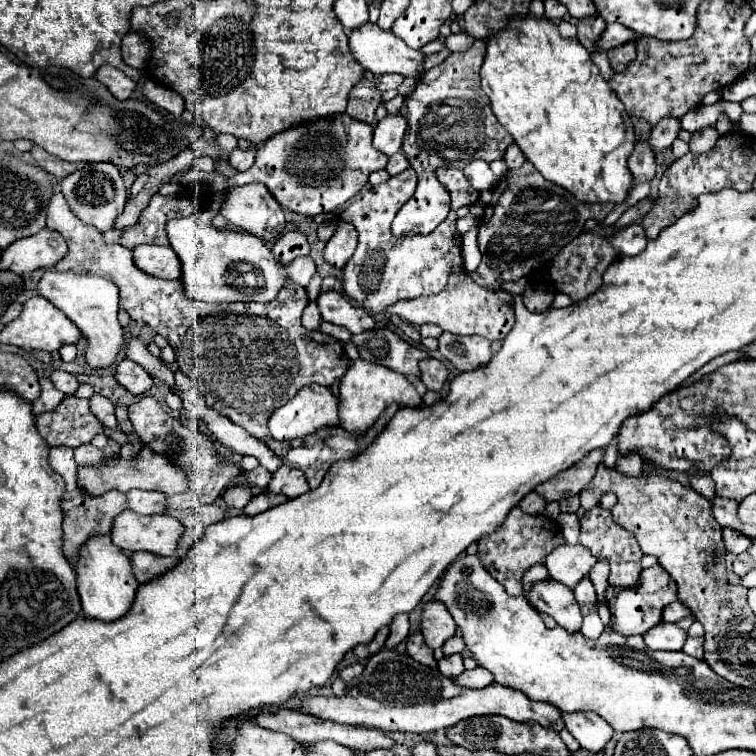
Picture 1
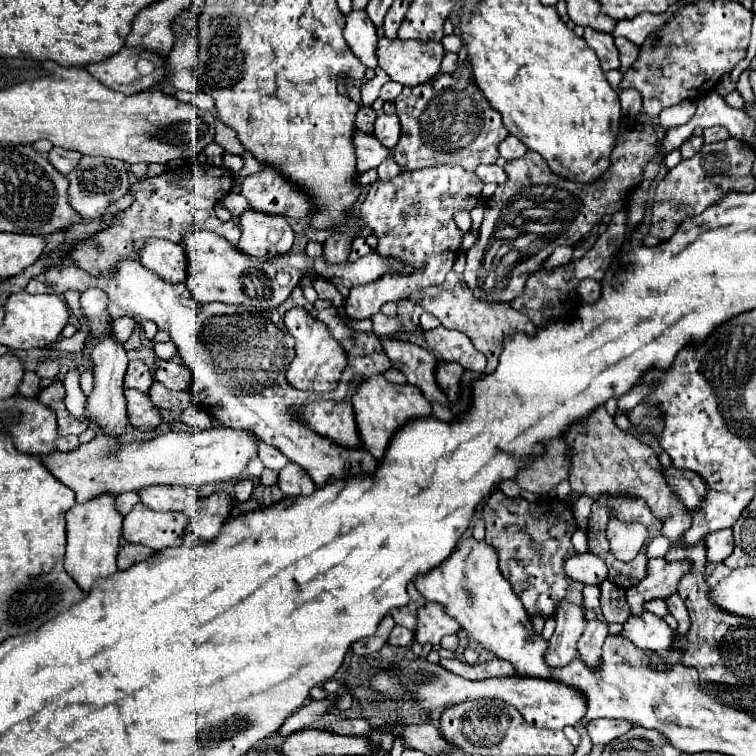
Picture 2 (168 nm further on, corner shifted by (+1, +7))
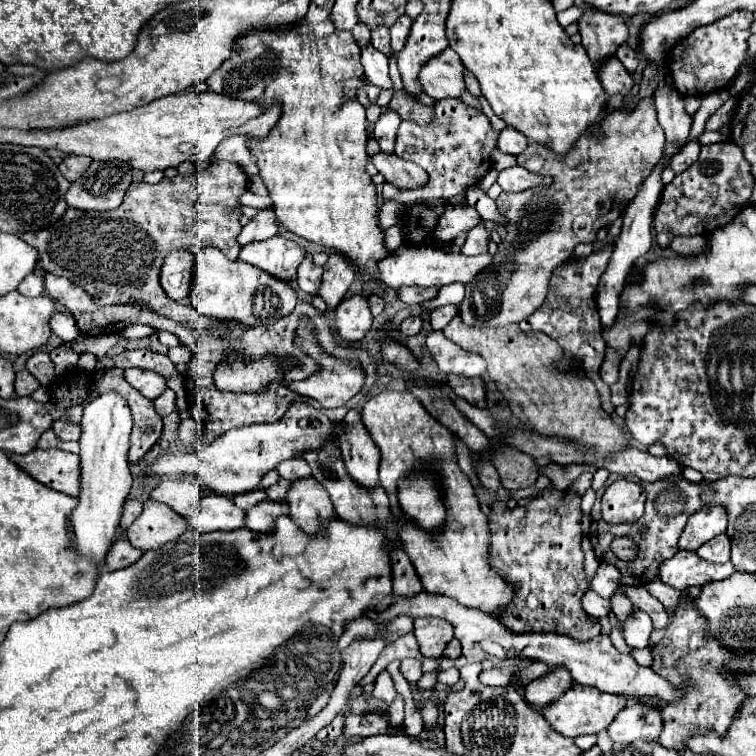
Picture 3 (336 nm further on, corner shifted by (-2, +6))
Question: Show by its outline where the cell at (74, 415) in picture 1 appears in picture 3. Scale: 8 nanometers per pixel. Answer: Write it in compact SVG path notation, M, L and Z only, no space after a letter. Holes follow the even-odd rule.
M65 419L55 421L51 425L51 429L55 431L55 435L57 435L59 441L79 441L79 437L81 437L81 427L73 425L73 423L65 421Z

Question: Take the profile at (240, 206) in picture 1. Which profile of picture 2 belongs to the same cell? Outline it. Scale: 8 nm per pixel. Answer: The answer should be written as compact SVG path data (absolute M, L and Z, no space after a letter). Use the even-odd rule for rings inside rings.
M248 208L240 214L242 236L238 248L250 256L276 256L292 248L294 232L284 216Z

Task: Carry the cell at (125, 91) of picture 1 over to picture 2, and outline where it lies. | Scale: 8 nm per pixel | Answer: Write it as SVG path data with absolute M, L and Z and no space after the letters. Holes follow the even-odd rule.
M122 48L118 54L86 66L86 70L104 86L124 94L134 94L138 90L142 92L166 76L164 58L130 48Z

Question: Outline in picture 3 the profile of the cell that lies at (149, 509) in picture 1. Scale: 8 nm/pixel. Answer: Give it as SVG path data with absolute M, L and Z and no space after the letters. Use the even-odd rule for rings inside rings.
M161 481L153 489L151 499L169 505L175 513L189 519L199 511L201 491L193 481Z

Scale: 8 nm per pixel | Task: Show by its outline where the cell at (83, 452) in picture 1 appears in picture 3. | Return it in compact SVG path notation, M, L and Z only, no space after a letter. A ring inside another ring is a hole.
M47 429L41 437L39 437L39 441L37 441L37 447L39 449L51 449L51 447L59 447L61 443L59 443L59 439L55 437L55 433L51 431L51 429Z

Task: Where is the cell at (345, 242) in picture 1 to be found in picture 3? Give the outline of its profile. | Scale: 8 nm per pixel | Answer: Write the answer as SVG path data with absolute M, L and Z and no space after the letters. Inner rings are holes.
M331 253L323 269L323 281L319 285L317 295L327 305L337 307L349 291L349 285L353 283L355 271L351 269L351 265L347 265L347 261L343 261L343 257L339 257L339 253Z

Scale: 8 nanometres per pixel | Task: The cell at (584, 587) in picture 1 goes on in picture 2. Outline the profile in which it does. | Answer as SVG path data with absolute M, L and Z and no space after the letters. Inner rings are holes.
M586 584L584 590L582 590L582 596L584 596L584 608L598 608L598 598L600 598L600 590L596 584Z

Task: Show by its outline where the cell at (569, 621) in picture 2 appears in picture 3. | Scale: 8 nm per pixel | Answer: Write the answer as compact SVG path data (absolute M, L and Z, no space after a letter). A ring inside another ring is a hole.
M555 669L555 673L549 673L525 685L525 701L529 703L529 707L541 711L551 703L559 701L571 685L573 685L573 679L567 673L567 669Z

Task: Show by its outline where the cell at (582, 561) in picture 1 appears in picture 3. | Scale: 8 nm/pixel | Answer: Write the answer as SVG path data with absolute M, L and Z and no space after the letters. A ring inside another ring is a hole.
M601 563L591 581L591 589L597 591L601 597L611 599L611 595L619 587L619 579L621 579L621 571L613 563Z

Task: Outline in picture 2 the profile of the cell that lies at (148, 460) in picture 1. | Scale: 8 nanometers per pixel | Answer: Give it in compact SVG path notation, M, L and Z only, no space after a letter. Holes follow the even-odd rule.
M210 428L164 432L150 440L132 442L98 434L92 442L80 444L76 452L52 452L52 456L42 456L42 462L62 484L76 492L76 502L88 502L100 494L118 496L154 484L200 488L208 482L238 478L252 456L256 456L256 444L246 430Z

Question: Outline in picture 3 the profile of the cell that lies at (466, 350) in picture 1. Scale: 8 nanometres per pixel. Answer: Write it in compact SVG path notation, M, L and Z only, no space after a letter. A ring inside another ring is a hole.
M431 331L427 335L427 349L439 365L439 369L447 375L455 373L475 377L485 373L485 361L479 355L461 349L453 341L447 341L447 337L441 331Z

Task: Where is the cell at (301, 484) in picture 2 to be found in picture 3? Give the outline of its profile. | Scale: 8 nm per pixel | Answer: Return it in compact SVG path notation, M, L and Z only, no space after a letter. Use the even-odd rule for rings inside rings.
M315 479L295 481L287 495L287 505L297 527L311 537L323 533L325 525L337 517L327 489L323 489Z

